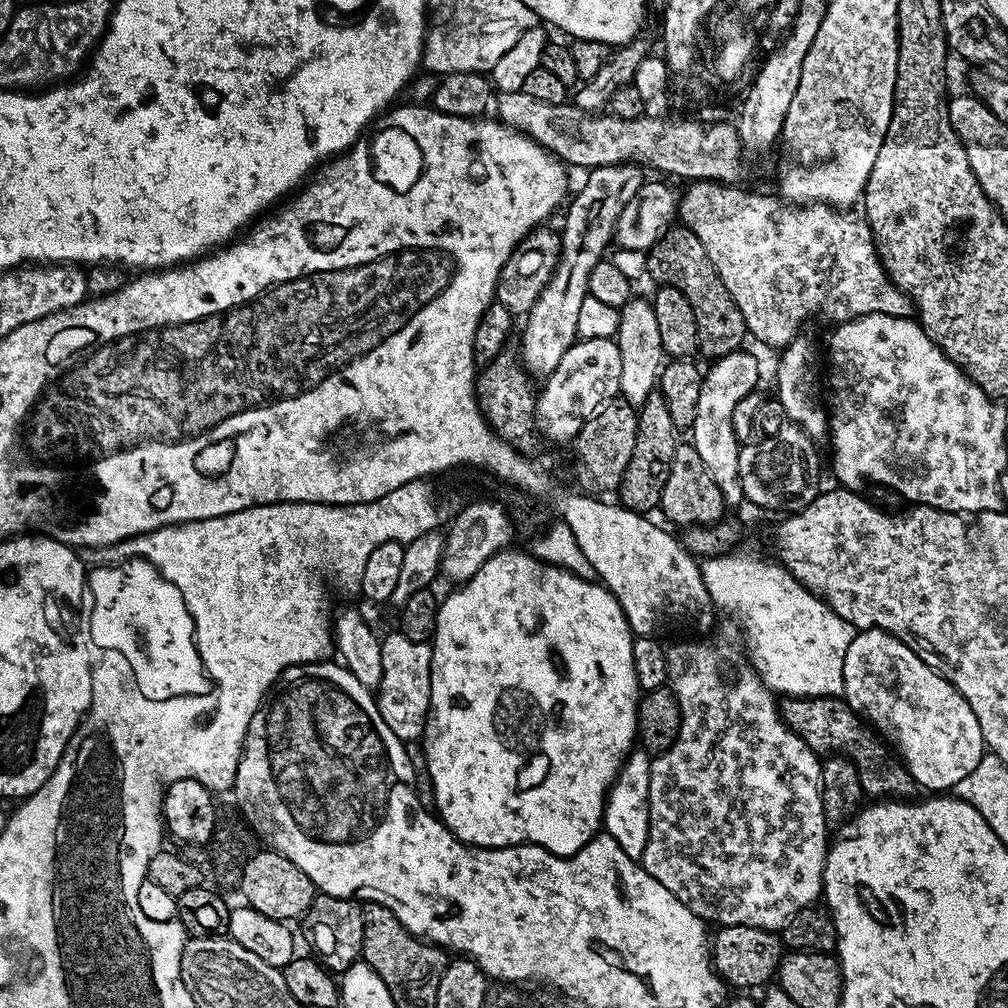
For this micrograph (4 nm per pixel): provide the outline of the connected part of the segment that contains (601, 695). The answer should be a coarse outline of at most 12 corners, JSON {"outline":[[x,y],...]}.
{"outline":[[603,584],[439,601],[422,747],[463,844],[572,856],[638,740]]}

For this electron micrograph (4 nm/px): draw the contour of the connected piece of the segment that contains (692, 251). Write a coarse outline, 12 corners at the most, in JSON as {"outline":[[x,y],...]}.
{"outline":[[673,226],[646,253],[660,286],[686,294],[698,352],[739,352],[742,310],[692,229]]}

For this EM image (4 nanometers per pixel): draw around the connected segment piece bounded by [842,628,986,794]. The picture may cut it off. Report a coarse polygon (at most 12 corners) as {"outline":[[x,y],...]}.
{"outline":[[881,628],[853,635],[842,696],[921,789],[984,757],[970,702]]}

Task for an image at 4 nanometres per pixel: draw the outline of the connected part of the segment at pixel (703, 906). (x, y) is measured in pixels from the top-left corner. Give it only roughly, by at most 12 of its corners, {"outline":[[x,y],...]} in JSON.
{"outline":[[728,640],[668,644],[644,869],[705,922],[824,890],[821,757]]}

